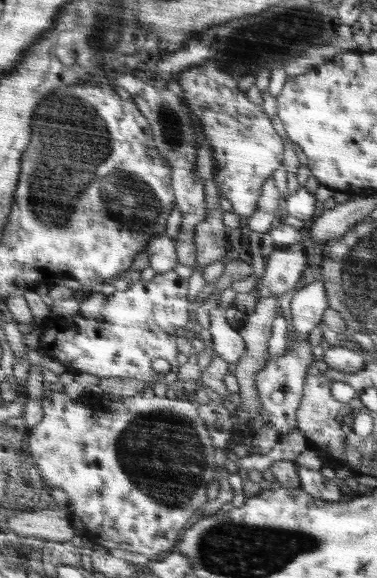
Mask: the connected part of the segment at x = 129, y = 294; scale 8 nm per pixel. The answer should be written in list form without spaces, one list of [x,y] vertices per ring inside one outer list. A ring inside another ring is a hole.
[[[174,270],[156,274],[148,281],[141,279],[132,283],[127,290],[115,291],[109,296],[93,289],[93,293],[80,302],[78,312],[74,316],[54,316],[52,322],[46,322],[49,325],[40,324],[39,346],[44,350],[45,356],[58,360],[65,366],[65,372],[73,375],[77,372],[87,372],[101,379],[118,377],[170,385],[179,378],[176,330],[180,327],[186,328],[189,322],[188,308],[188,279],[178,276]],[[155,358],[168,360],[170,370],[167,374],[154,372],[152,362]]]

